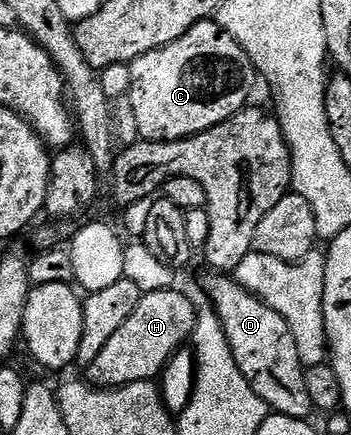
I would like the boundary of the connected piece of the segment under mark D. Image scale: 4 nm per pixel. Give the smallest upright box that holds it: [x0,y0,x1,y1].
[205,275,314,418]

